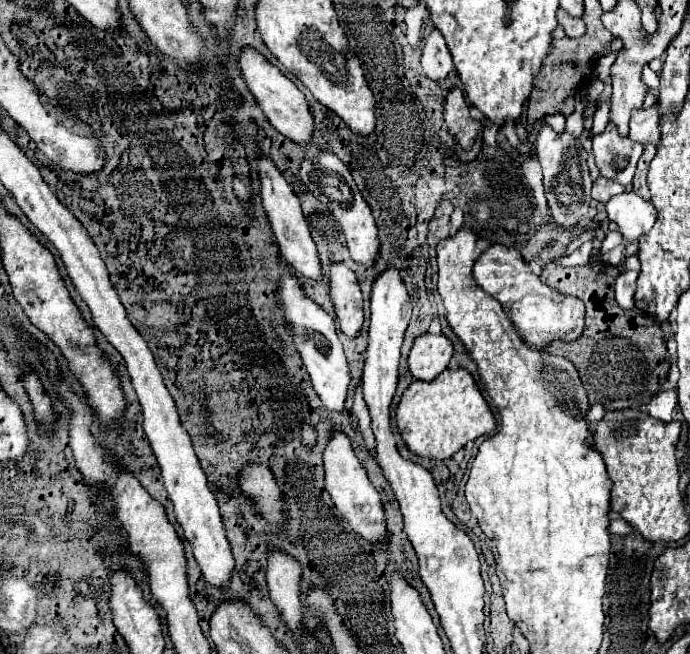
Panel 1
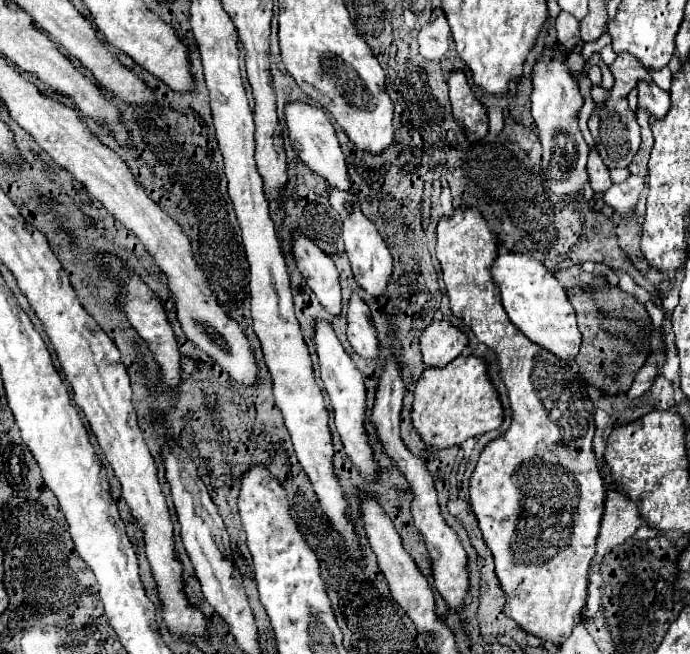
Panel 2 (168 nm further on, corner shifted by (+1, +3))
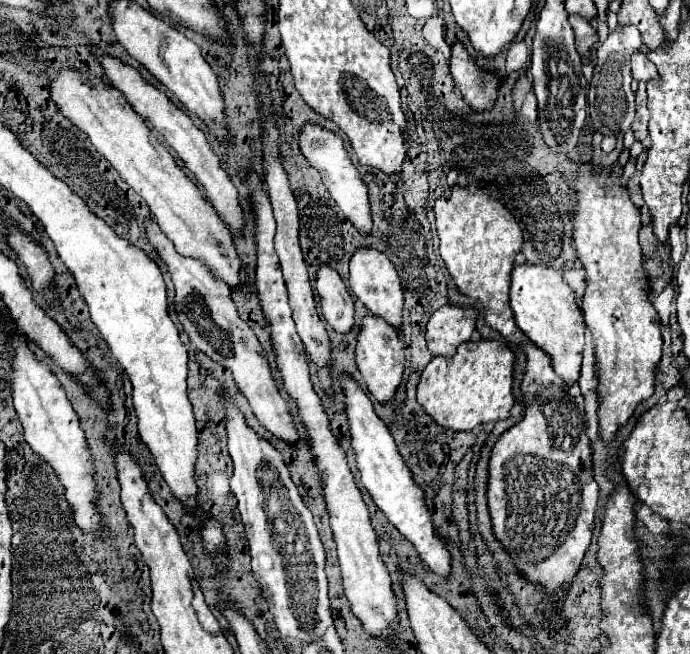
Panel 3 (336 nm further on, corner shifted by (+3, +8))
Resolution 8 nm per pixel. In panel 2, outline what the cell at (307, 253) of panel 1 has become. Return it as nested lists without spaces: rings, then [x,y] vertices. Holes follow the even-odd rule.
[[[299,229],[291,235],[291,249],[297,269],[305,277],[307,285],[317,295],[319,303],[331,315],[341,313],[341,287],[339,273],[331,261],[311,239],[307,239]]]

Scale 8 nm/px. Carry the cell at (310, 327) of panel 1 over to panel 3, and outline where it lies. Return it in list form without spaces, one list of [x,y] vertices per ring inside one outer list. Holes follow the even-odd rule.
[[[341,378],[343,390],[345,390],[345,402],[347,402],[347,418],[351,424],[351,442],[353,450],[357,454],[357,464],[361,470],[361,482],[371,494],[373,502],[383,510],[383,514],[389,518],[389,522],[413,544],[423,564],[429,566],[431,572],[435,572],[441,578],[449,578],[451,574],[451,554],[439,540],[433,528],[431,512],[425,504],[425,492],[423,488],[413,480],[413,472],[407,466],[405,458],[401,456],[389,428],[385,422],[375,414],[371,400],[367,394],[359,388],[359,384],[351,378]]]

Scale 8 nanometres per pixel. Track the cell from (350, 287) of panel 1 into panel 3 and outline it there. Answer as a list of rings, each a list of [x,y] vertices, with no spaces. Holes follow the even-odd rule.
[[[371,314],[363,318],[363,326],[357,338],[357,368],[367,382],[367,390],[375,396],[377,402],[387,404],[395,398],[395,392],[401,384],[405,370],[403,342],[399,340],[399,334],[385,320],[375,318]]]

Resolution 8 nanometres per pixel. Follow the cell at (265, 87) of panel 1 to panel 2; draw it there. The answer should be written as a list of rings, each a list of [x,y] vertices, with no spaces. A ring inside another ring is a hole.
[[[287,101],[285,103],[285,125],[289,129],[289,139],[293,145],[293,151],[299,157],[309,157],[305,159],[309,163],[309,169],[323,175],[329,185],[337,187],[337,189],[349,189],[351,183],[347,179],[347,167],[345,167],[345,157],[339,149],[339,141],[335,137],[333,125],[329,123],[329,119],[325,117],[325,113],[317,107],[311,107],[307,103],[301,101]]]

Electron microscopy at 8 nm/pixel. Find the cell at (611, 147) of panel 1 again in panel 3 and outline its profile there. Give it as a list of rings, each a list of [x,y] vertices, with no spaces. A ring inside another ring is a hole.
[[[617,26],[613,32],[609,32],[607,40],[597,50],[597,64],[593,70],[593,80],[589,84],[589,116],[595,130],[601,130],[601,134],[617,134],[627,132],[635,120],[635,94],[631,90],[631,64],[629,56],[639,50],[641,46],[641,34],[635,26]]]

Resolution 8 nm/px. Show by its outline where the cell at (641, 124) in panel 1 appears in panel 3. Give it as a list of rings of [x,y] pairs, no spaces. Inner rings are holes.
[[[637,50],[635,54],[631,54],[631,68],[633,68],[633,78],[637,82],[647,82],[647,80],[653,80],[657,78],[657,70],[655,70],[655,64],[647,58],[645,52]]]

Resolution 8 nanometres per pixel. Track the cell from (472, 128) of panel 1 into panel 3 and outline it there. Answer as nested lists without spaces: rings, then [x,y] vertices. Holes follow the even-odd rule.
[[[455,42],[451,46],[449,62],[455,86],[461,90],[465,102],[477,112],[489,110],[497,100],[499,76],[495,72],[479,68],[461,42]]]

